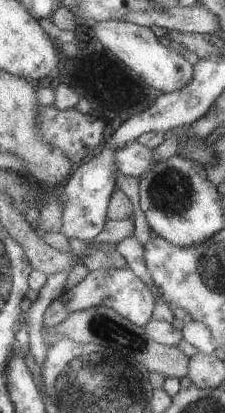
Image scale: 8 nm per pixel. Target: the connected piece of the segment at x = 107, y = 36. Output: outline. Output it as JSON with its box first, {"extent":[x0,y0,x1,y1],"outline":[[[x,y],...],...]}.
{"extent":[93,20,194,93],"outline":[[[106,20],[98,21],[93,31],[106,50],[114,54],[125,67],[130,68],[146,86],[154,88],[159,93],[182,90],[194,74],[193,65],[168,46],[165,41],[154,36],[152,30],[146,26],[138,26],[121,20]]]}

